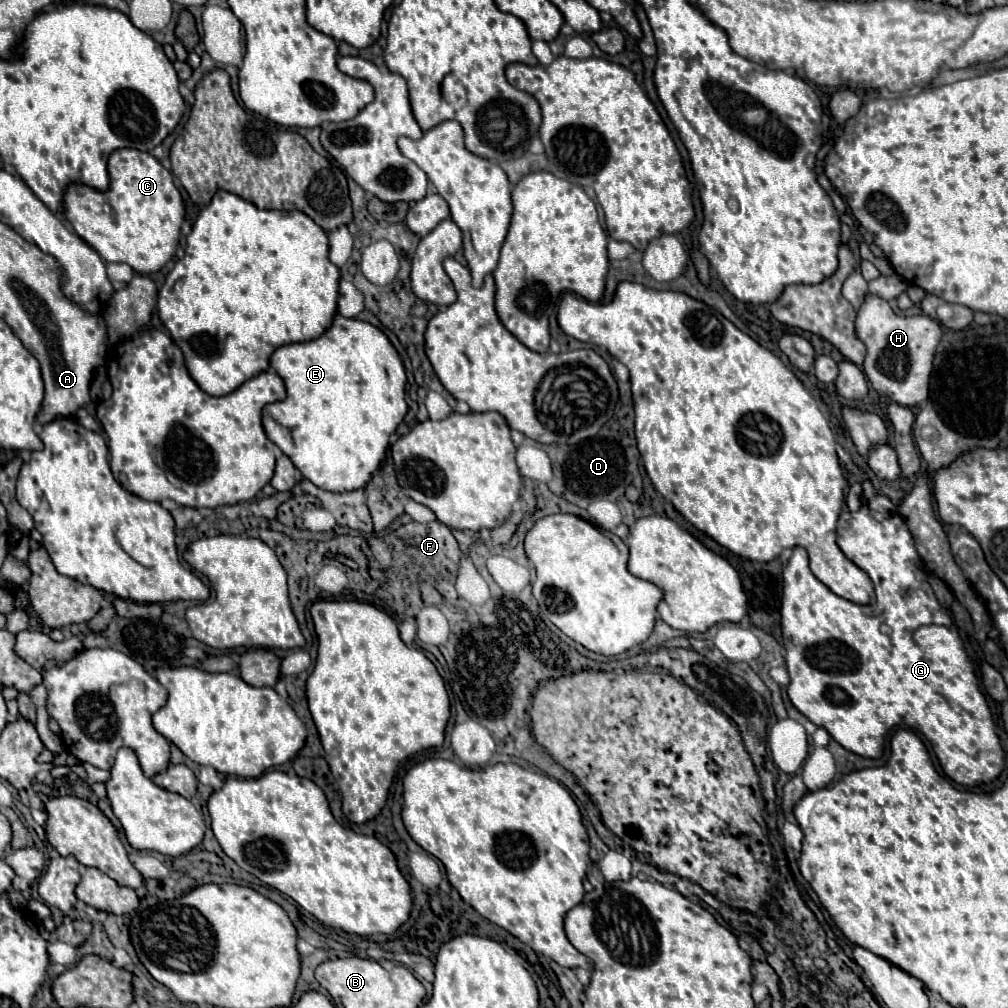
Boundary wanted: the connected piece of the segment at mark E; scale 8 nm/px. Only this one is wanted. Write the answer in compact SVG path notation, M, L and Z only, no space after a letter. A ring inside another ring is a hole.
M338 313L320 337L278 347L270 357L270 367L286 385L286 397L266 405L262 411L262 425L270 441L274 441L316 487L336 493L366 487L372 473L386 457L390 435L408 411L404 401L404 363L388 337L366 321L346 319Z

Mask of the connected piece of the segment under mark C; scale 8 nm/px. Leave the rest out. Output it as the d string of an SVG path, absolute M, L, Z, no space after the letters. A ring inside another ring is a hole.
M116 149L108 159L110 189L98 191L70 183L64 191L64 215L74 231L98 251L106 263L126 263L136 273L160 271L176 253L184 205L172 175L158 159L138 149Z

